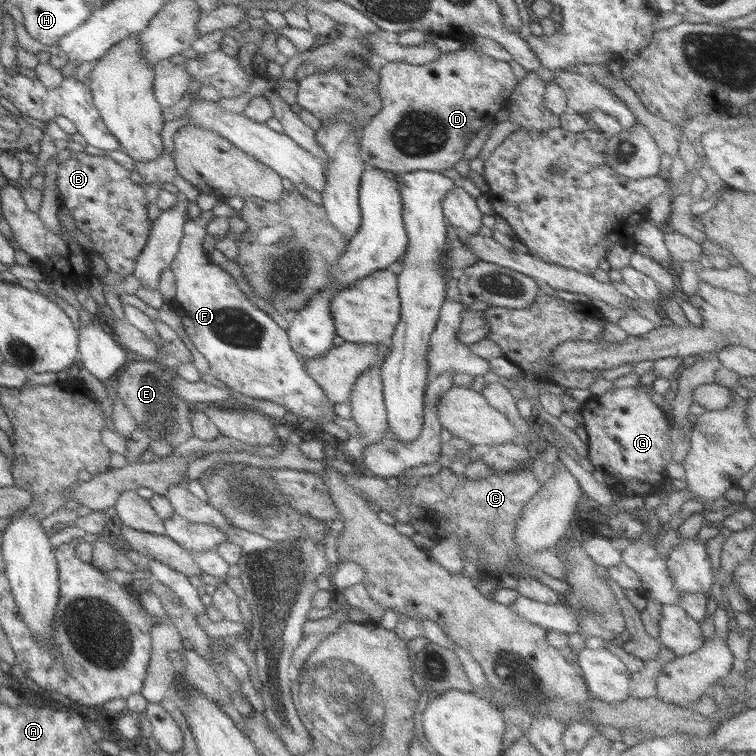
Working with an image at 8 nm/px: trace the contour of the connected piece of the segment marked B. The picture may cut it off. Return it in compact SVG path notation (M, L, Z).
M84 152L71 153L66 161L58 164L55 184L58 190L58 202L71 214L75 228L81 234L89 236L93 244L92 253L103 260L107 265L107 271L115 272L123 277L132 274L135 258L141 254L150 226L144 190L129 180L129 171L104 155L90 156Z

